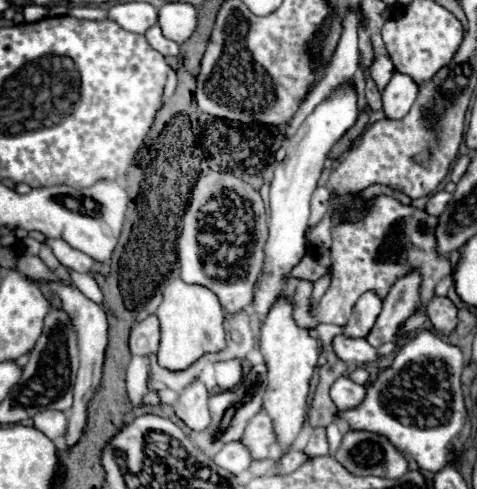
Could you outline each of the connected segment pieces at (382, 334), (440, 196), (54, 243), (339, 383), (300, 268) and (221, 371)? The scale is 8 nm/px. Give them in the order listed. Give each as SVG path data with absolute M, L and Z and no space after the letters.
M410 272L392 286L390 294L384 300L382 312L368 334L368 342L376 348L386 342L392 342L398 326L410 318L412 310L418 306L418 300L420 300L420 276L418 272Z
M446 190L432 194L432 196L430 196L430 200L428 200L428 204L426 204L426 212L428 212L428 214L432 214L432 216L440 216L440 214L444 212L446 204L450 202L450 198L452 198L452 194L450 194L450 192L446 192Z
M56 238L56 240L46 240L46 244L54 250L56 258L58 258L60 264L66 266L66 268L72 268L72 270L78 270L78 272L88 272L88 270L92 268L92 264L94 264L94 260L92 260L88 254L84 254L84 252L72 248L72 246L68 246L68 244L66 244L64 240L60 240L60 238Z
M342 376L332 384L330 396L332 396L334 404L338 406L338 410L352 410L362 404L362 400L366 396L366 388L360 384L354 384L350 378Z
M306 254L306 256L302 258L302 262L290 272L290 276L298 276L298 278L302 278L302 280L312 280L312 282L316 282L324 272L326 272L326 268L320 266L318 260L316 260L312 254Z
M240 358L216 362L214 364L214 370L216 370L216 384L218 384L220 390L234 390L244 380L242 360Z

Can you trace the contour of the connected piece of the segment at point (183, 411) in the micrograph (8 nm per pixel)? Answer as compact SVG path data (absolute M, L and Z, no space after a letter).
M194 380L188 388L184 388L184 392L180 392L180 398L172 408L176 416L184 420L192 430L204 430L210 424L208 390L200 380Z

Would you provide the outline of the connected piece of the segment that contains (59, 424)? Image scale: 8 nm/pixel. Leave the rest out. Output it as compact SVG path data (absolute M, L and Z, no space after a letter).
M44 410L44 412L38 412L32 420L34 420L34 428L38 428L40 432L44 432L50 440L58 440L60 436L66 434L68 420L66 420L64 412Z

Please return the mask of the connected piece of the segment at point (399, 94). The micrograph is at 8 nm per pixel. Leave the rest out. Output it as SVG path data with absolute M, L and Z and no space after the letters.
M394 72L390 84L386 86L386 90L382 94L386 116L394 118L394 120L404 118L418 96L418 88L420 86L408 74Z

